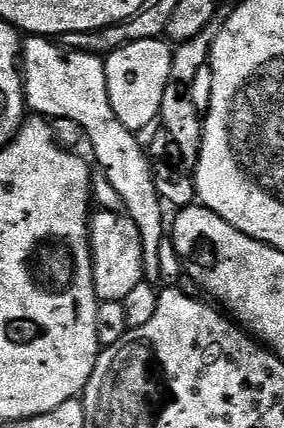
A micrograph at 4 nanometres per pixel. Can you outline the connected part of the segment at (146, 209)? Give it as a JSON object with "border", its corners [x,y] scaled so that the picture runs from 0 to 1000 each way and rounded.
{"border":[[[109,82],[74,105],[74,168],[99,248],[134,271],[169,278],[225,273],[306,308],[320,348],[335,355],[352,390],[377,402],[377,418],[405,439],[408,456],[433,467],[430,486],[496,540],[514,654],[532,661],[556,659],[567,650],[560,598],[581,570],[581,472],[560,456],[563,425],[553,421],[549,397],[539,386],[532,395],[532,376],[518,369],[500,334],[486,329],[493,322],[444,301],[405,266],[401,245],[387,236],[366,136],[345,124],[292,124],[278,114],[232,112],[148,82]]]}

